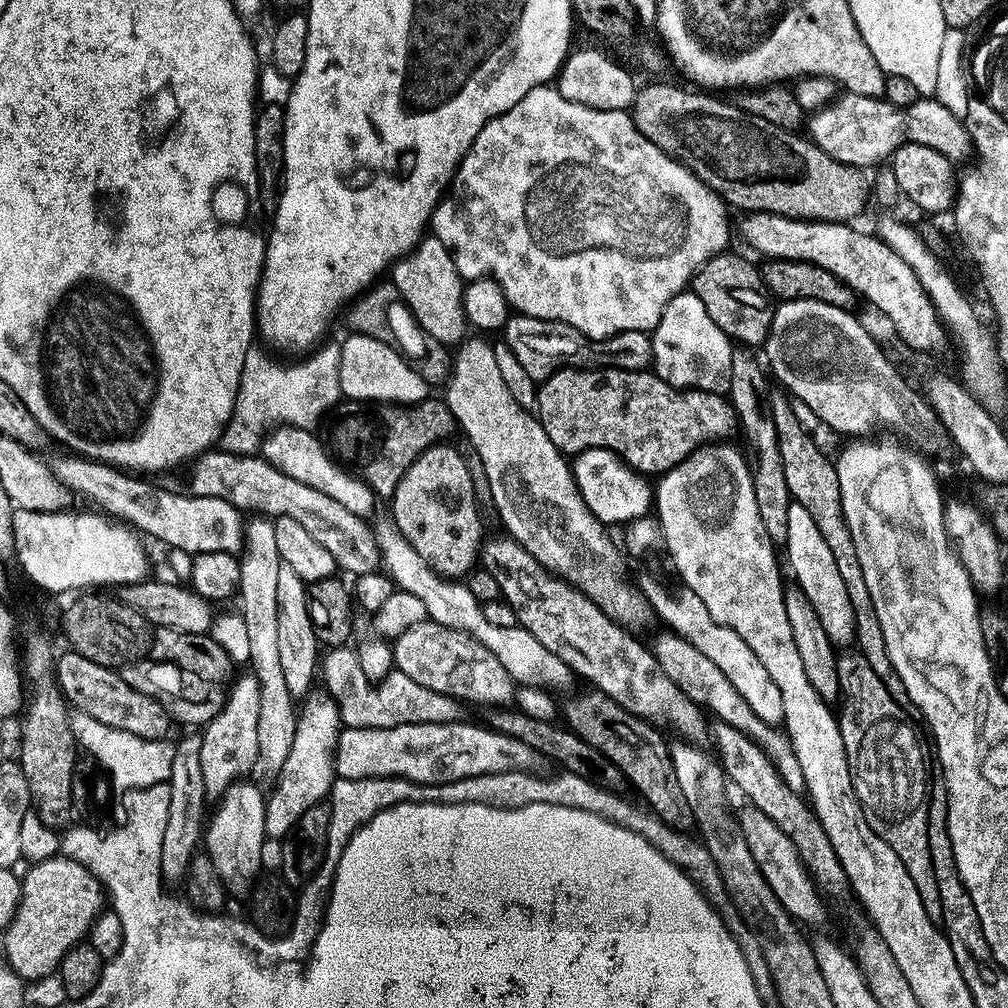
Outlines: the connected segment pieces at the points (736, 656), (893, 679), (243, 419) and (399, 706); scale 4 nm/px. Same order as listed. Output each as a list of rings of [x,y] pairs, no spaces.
[[[652,576],[638,580],[638,587],[653,613],[659,619],[661,616],[668,623],[665,625],[676,635],[702,650],[702,654],[706,654],[706,658],[710,658],[710,662],[714,662],[714,666],[718,666],[718,670],[722,670],[722,674],[730,678],[730,686],[734,686],[734,690],[738,690],[738,694],[746,698],[746,706],[750,706],[750,710],[754,710],[754,714],[758,714],[762,722],[773,726],[783,725],[782,694],[779,693],[774,678],[770,678],[770,673],[762,667],[762,662],[758,662],[758,654],[754,654],[754,650],[750,650],[750,646],[746,646],[746,642],[742,642],[742,638],[738,638],[738,634],[734,634],[730,626],[722,626],[714,622],[714,618],[710,618],[710,610],[702,606],[702,598],[698,598],[698,594],[683,586],[677,587],[677,592],[668,592],[667,586]]]
[[[783,391],[780,392],[771,393],[770,406],[774,426],[778,430],[778,450],[782,454],[782,470],[786,474],[789,497],[800,503],[803,509],[814,518],[819,533],[822,534],[823,540],[834,554],[835,563],[839,573],[842,574],[843,585],[846,586],[846,592],[849,594],[850,604],[853,607],[855,647],[860,655],[866,658],[866,662],[870,662],[870,670],[874,670],[874,674],[882,678],[882,686],[890,690],[890,698],[898,702],[903,712],[915,713],[914,702],[910,694],[906,694],[906,686],[902,686],[902,678],[898,678],[898,670],[894,670],[894,662],[890,662],[890,654],[886,654],[886,638],[882,638],[882,626],[878,622],[878,614],[870,598],[870,589],[866,587],[866,578],[862,575],[862,562],[854,550],[854,538],[850,536],[850,526],[846,524],[846,518],[842,512],[842,494],[838,486],[836,465],[830,456],[816,445],[815,438],[804,429],[799,414],[792,409],[793,401]]]
[[[339,341],[328,342],[313,349],[310,357],[292,364],[284,364],[270,358],[258,346],[253,346],[246,354],[242,374],[239,376],[238,394],[231,417],[221,433],[221,449],[228,453],[253,455],[261,445],[264,433],[269,426],[285,425],[304,429],[313,429],[314,424],[341,398],[342,390],[339,378],[342,345]]]
[[[347,645],[328,648],[319,659],[318,674],[329,686],[345,727],[388,729],[396,725],[464,720],[466,716],[461,701],[438,694],[426,686],[418,686],[414,678],[406,678],[401,672],[392,670],[380,683],[370,681],[364,676],[355,649]]]

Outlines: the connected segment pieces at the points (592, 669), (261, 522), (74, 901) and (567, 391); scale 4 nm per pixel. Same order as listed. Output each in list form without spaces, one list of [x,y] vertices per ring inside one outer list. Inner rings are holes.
[[[507,534],[490,535],[480,545],[479,563],[498,582],[504,603],[512,608],[519,627],[530,630],[550,654],[562,658],[591,687],[605,692],[610,699],[618,702],[627,712],[642,717],[649,722],[665,720],[676,732],[681,732],[685,741],[697,746],[703,745],[710,736],[709,721],[704,721],[705,713],[658,666],[656,656],[647,643],[639,640],[639,635],[615,624],[584,592],[573,588],[567,580],[561,580],[537,562],[530,554]]]
[[[256,514],[254,518],[248,518],[243,527],[244,540],[243,549],[241,551],[239,561],[239,586],[238,586],[238,601],[240,600],[240,613],[246,624],[246,633],[248,635],[249,648],[249,667],[252,666],[252,674],[257,678],[261,686],[261,709],[258,715],[258,754],[255,765],[255,775],[260,775],[261,781],[275,781],[280,775],[282,766],[286,762],[286,758],[290,754],[290,746],[294,746],[294,738],[296,737],[296,722],[298,719],[297,709],[294,707],[293,698],[287,690],[285,675],[281,669],[281,661],[279,661],[278,653],[278,578],[282,561],[277,550],[277,542],[274,539],[274,522],[265,515]]]
[[[63,854],[33,863],[28,869],[20,881],[17,910],[2,932],[2,956],[23,981],[33,982],[55,973],[64,955],[89,935],[89,928],[105,907],[106,893],[88,867]]]
[[[605,367],[560,368],[539,381],[534,412],[559,452],[575,454],[591,448],[605,448],[627,462],[634,471],[656,478],[678,466],[678,462],[695,448],[723,441],[732,431],[737,431],[736,411],[720,392],[675,388],[652,370]]]

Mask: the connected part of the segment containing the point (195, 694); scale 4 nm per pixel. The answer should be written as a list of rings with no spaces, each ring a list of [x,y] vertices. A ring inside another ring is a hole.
[[[151,658],[135,660],[119,669],[121,678],[134,690],[154,698],[168,712],[173,721],[180,724],[208,725],[211,720],[222,710],[226,692],[219,683],[203,681],[193,674],[181,672],[168,661],[156,661]]]

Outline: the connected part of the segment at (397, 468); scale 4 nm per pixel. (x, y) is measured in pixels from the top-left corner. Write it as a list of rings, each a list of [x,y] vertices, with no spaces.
[[[427,398],[410,405],[356,402],[351,406],[352,416],[337,422],[337,432],[326,440],[326,444],[340,462],[348,455],[368,456],[361,462],[358,476],[380,498],[392,497],[396,493],[396,483],[412,463],[430,446],[447,441],[448,435],[458,428],[451,410],[440,398]]]

